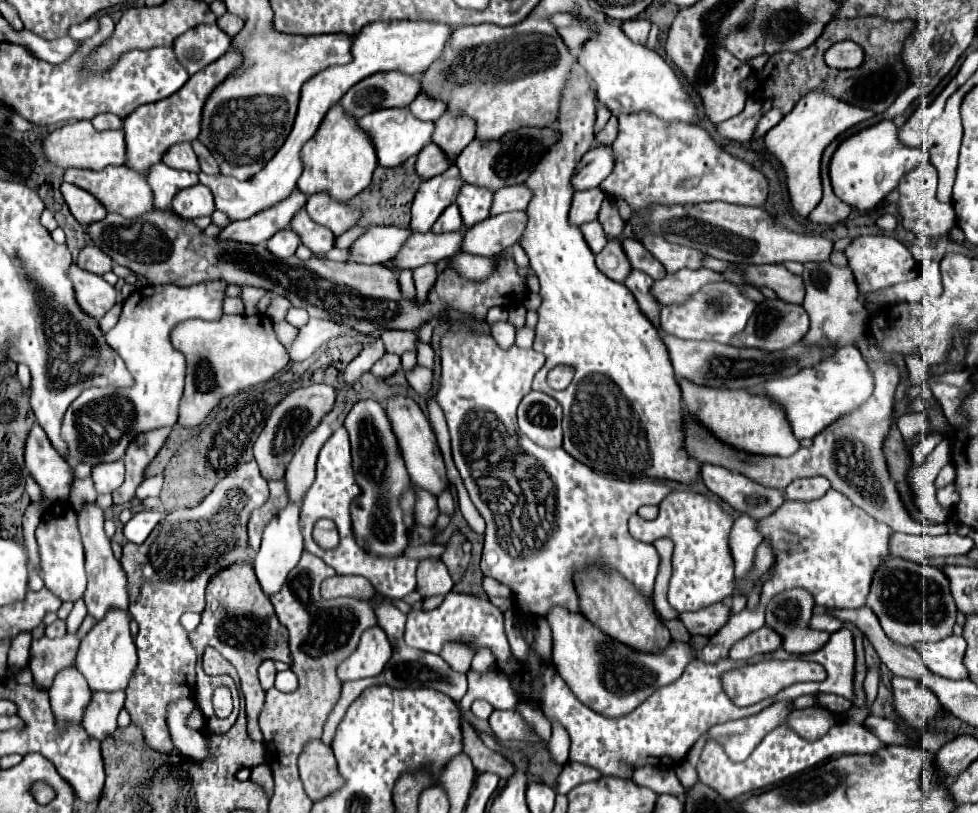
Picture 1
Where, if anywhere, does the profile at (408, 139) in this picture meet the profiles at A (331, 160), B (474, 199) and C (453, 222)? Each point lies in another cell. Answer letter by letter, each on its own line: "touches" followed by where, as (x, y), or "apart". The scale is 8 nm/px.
A: touches (370, 141)
B: apart
C: apart

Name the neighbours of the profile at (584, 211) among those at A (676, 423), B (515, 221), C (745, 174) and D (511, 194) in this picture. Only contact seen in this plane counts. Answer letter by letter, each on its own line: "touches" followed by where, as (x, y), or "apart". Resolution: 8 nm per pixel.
A: touches (568, 212)
B: apart
C: touches (602, 191)
D: apart

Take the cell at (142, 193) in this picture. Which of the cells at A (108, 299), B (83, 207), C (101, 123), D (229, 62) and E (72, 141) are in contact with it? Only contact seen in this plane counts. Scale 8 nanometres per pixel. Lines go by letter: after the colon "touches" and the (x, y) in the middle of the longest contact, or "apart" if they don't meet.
A: apart
B: touches (89, 192)
C: apart
D: touches (134, 170)
E: touches (94, 169)

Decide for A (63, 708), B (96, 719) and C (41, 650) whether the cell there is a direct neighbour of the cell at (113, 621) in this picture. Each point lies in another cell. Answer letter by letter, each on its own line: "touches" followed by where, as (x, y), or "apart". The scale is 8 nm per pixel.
A: touches (84, 677)
B: touches (107, 691)
C: touches (76, 652)

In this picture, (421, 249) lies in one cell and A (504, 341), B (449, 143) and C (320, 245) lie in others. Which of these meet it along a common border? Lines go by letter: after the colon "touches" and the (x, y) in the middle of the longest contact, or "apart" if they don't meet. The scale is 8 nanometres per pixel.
A: apart
B: apart
C: apart

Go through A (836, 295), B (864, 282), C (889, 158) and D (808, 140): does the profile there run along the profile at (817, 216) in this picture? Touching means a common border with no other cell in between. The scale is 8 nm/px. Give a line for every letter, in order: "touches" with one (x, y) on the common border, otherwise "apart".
A: apart
B: apart
C: touches (838, 197)
D: touches (813, 209)

